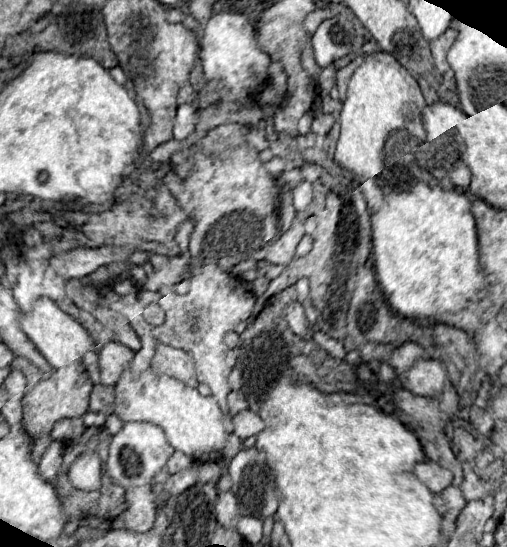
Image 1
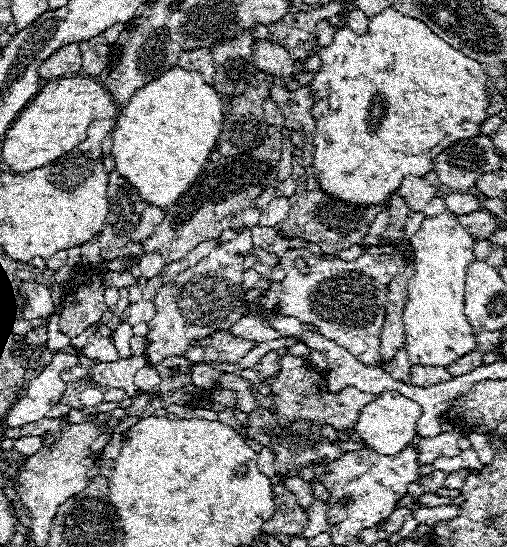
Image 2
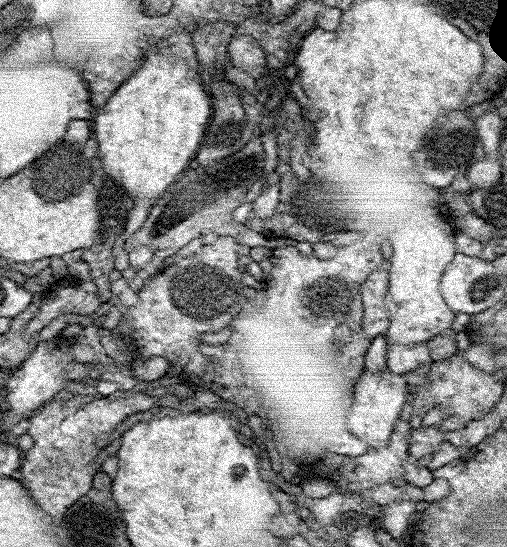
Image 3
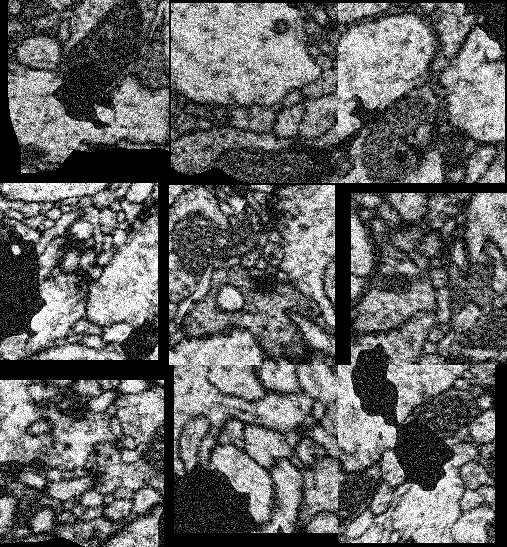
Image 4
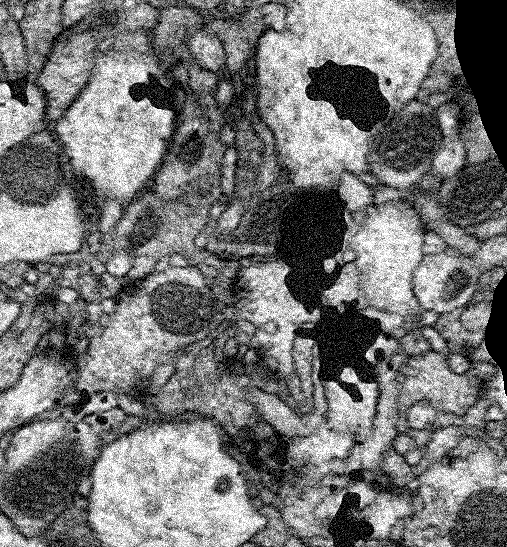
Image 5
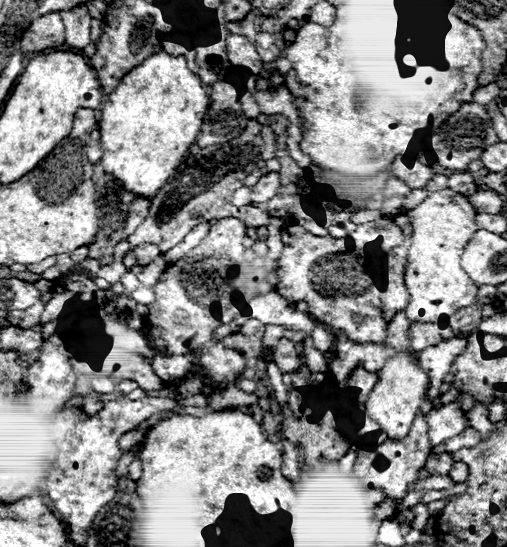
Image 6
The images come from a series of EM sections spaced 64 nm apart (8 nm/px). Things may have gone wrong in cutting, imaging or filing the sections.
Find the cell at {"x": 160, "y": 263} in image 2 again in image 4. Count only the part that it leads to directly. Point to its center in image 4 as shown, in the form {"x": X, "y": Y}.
{"x": 142, "y": 188}

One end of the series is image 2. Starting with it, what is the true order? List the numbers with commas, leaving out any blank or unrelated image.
2, 6, 3, 1, 5, 4

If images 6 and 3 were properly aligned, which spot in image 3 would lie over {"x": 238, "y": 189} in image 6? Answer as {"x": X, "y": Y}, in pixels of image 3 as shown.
{"x": 238, "y": 207}

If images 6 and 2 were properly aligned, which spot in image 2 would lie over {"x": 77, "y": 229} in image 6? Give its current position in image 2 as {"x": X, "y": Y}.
{"x": 88, "y": 221}

